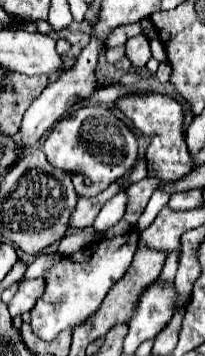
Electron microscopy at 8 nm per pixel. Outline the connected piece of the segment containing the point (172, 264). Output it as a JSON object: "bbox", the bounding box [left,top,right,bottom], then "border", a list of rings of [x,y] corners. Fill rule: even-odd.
{"bbox":[160,252,180,282],"border":[[[170,252],[168,254],[166,264],[164,264],[164,270],[160,274],[162,280],[166,280],[166,282],[172,282],[174,280],[174,274],[176,274],[176,268],[178,268],[178,260],[180,260],[180,254],[178,252]]]}

